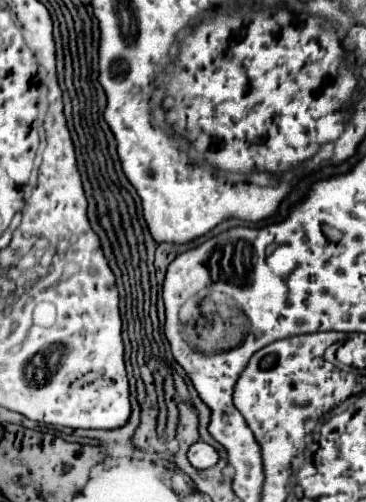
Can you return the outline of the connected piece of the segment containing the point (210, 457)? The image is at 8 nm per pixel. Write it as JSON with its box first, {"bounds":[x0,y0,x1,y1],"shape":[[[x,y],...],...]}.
{"bounds":[188,441,218,469],"shape":[[[196,441],[188,449],[188,461],[196,469],[208,469],[208,467],[214,467],[218,463],[218,451],[204,441]]]}

